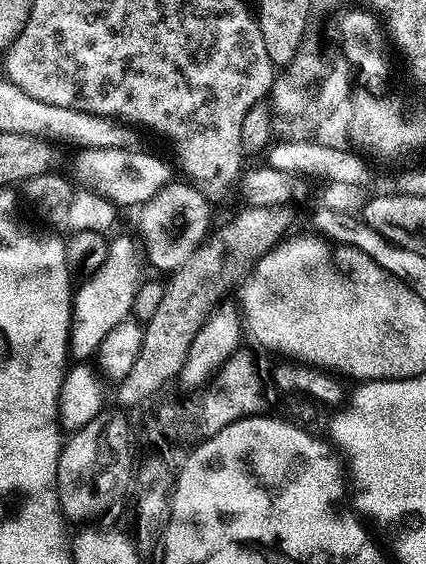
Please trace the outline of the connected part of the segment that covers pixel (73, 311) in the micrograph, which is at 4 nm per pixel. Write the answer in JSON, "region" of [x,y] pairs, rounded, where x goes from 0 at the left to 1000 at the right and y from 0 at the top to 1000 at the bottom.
{"region":[[[277,417],[270,424],[256,426],[249,440],[249,454],[232,473],[218,475],[209,482],[211,495],[202,496],[183,512],[171,518],[169,543],[164,546],[164,603],[160,629],[174,640],[202,640],[228,624],[232,612],[282,576],[293,566],[308,564],[310,527],[319,527],[324,504],[336,500],[333,466],[324,461],[324,445],[315,440],[315,431],[296,417]]]}

